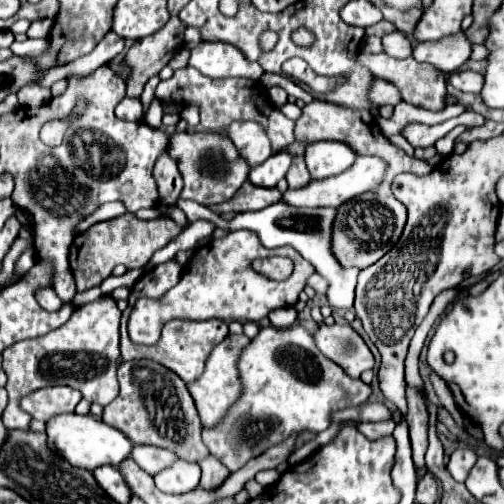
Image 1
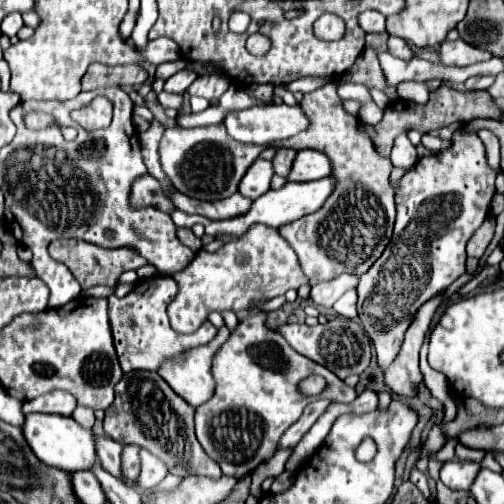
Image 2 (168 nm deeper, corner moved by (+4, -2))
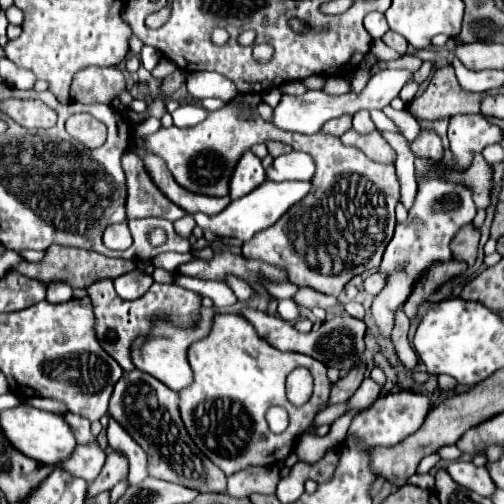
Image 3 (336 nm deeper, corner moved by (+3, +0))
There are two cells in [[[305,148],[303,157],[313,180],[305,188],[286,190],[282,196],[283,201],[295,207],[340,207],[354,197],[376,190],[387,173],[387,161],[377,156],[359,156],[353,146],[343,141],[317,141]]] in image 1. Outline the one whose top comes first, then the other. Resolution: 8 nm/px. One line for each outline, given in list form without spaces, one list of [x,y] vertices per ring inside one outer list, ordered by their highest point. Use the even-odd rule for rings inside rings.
[[[317,141],[305,148],[303,157],[313,180],[326,180],[328,177],[339,176],[354,165],[359,156],[353,146],[343,141]]]
[[[358,156],[354,165],[339,176],[328,177],[326,180],[312,180],[311,184],[301,189],[288,189],[283,193],[282,200],[295,207],[340,207],[354,197],[376,190],[384,180],[388,169],[387,161],[377,156]]]

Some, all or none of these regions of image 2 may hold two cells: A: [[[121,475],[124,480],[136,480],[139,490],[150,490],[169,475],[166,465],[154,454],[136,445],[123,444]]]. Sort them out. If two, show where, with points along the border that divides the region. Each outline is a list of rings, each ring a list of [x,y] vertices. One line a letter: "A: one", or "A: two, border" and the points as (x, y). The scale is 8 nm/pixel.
A: two, border (139, 448), (138, 462), (140, 467), (136, 479)

